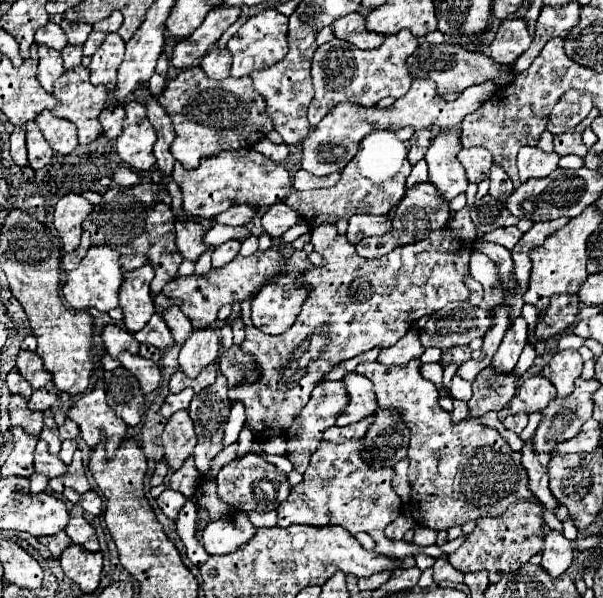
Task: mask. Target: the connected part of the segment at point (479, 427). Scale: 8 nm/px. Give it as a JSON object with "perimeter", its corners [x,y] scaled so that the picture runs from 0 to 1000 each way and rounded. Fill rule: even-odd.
{"perimeter":[[[617,604],[597,607],[590,620],[619,640],[627,677],[660,687],[680,717],[680,855],[693,878],[740,888],[796,865],[829,861],[859,834],[886,834],[872,814],[876,794],[862,774],[862,758],[852,758],[823,717],[799,711],[793,701],[753,711],[746,691],[726,677],[720,640],[697,627],[697,604],[680,604],[677,614],[640,614]]]}

